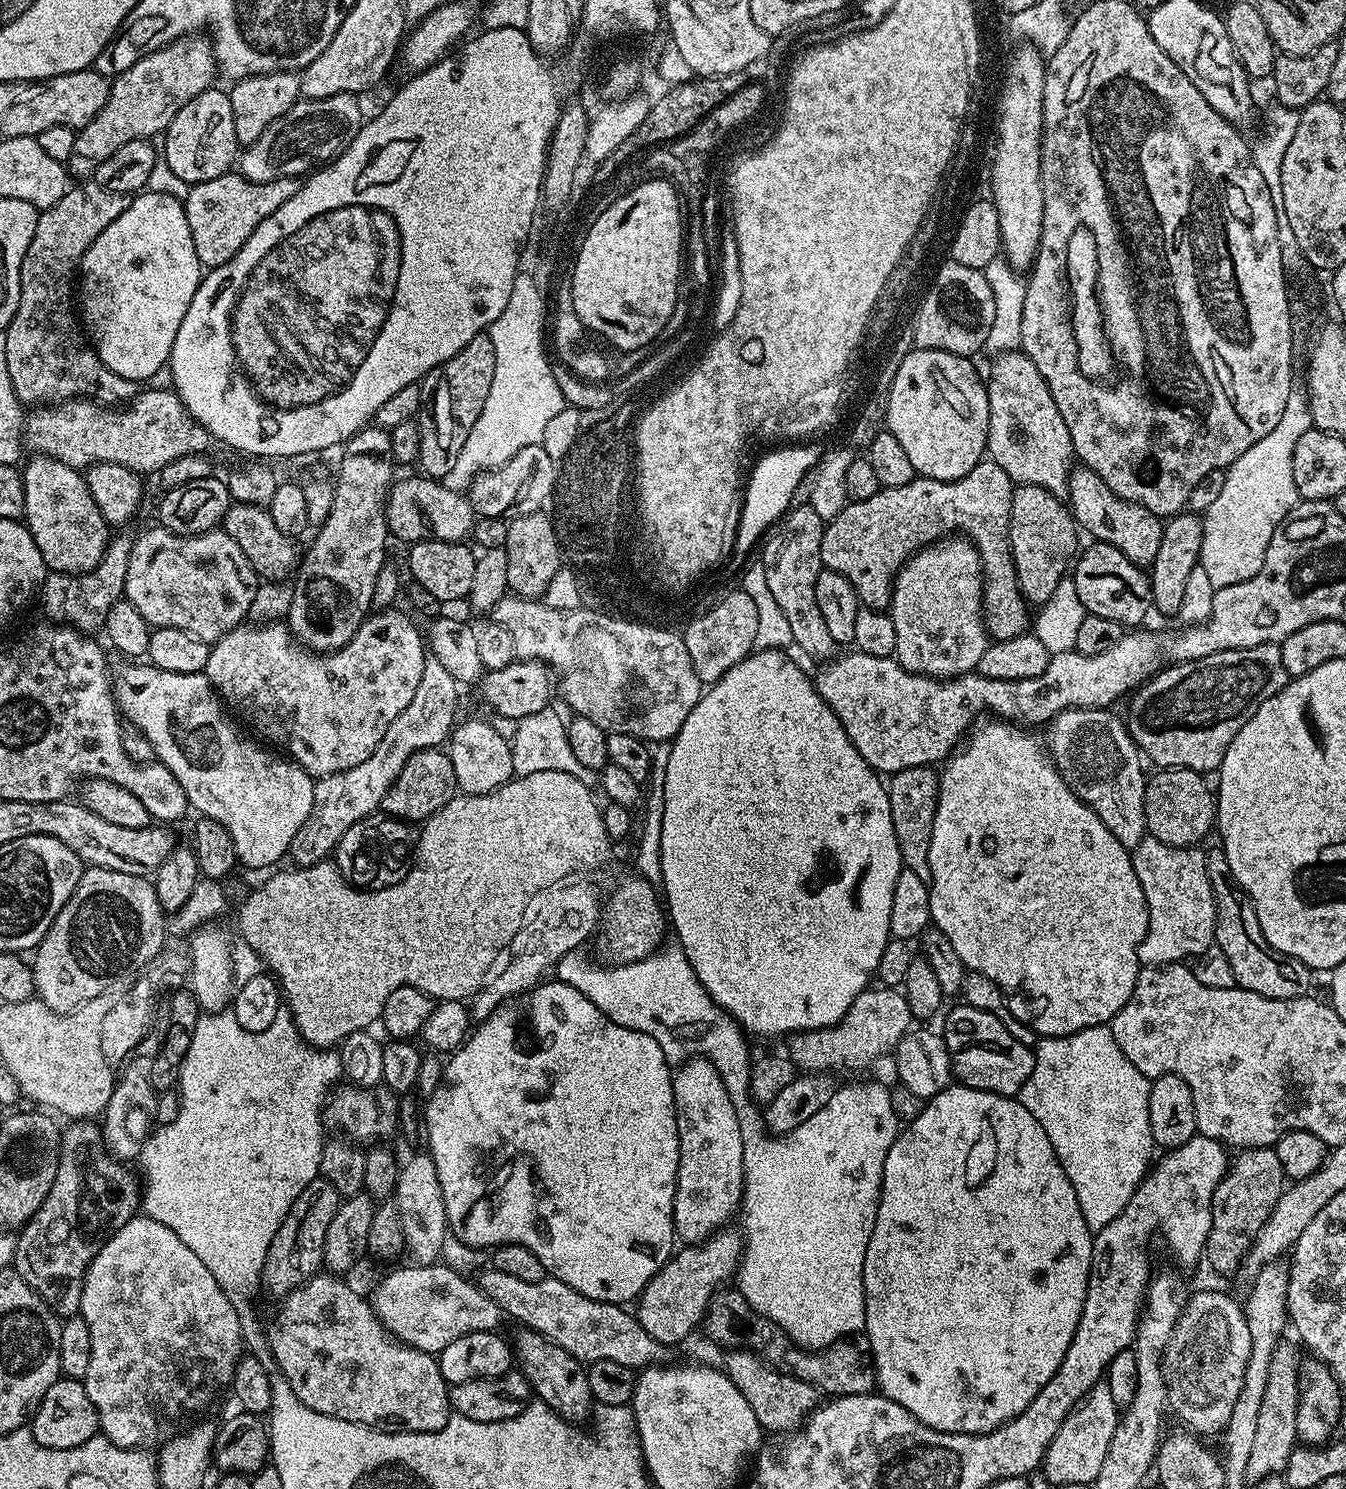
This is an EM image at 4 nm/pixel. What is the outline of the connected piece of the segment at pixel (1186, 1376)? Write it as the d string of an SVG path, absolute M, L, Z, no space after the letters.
M1193 1291L1188 1297L1187 1304L1184 1306L1184 1312L1178 1318L1176 1329L1168 1343L1168 1349L1164 1352L1164 1381L1168 1387L1168 1408L1171 1409L1171 1411L1176 1411L1177 1414L1189 1424L1185 1425L1197 1433L1205 1434L1204 1432L1216 1431L1219 1433L1228 1423L1230 1414L1234 1410L1234 1402L1238 1402L1238 1394L1242 1390L1242 1382L1246 1378L1246 1362L1250 1362L1250 1326L1248 1325L1248 1319L1244 1317L1243 1307L1241 1307L1239 1303L1235 1304L1224 1292Z

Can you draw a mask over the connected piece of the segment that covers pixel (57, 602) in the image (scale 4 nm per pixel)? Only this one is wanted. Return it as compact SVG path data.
M113 535L108 542L104 557L88 572L64 573L49 571L42 581L44 612L49 621L76 628L85 634L96 634L110 614L110 606L122 599L126 569L130 566L133 537Z

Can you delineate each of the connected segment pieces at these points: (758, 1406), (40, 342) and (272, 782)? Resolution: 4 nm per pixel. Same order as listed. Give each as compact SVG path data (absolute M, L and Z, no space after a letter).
M728 1350L723 1353L725 1376L738 1386L738 1394L750 1402L754 1418L758 1418L761 1429L768 1434L787 1434L796 1431L821 1403L821 1393L813 1384L795 1380L784 1372L777 1372L765 1364L755 1352L747 1350Z
M94 182L77 184L80 184L77 188L76 185L69 187L68 192L62 194L58 202L54 202L54 206L40 212L38 226L34 226L34 238L30 238L30 246L26 246L26 258L22 258L18 310L3 333L6 338L6 366L12 389L16 392L16 399L24 406L40 406L45 402L63 402L80 397L95 398L105 406L112 406L117 403L115 400L131 401L138 392L137 381L114 374L114 370L101 362L85 329L78 323L78 304L74 299L74 281L86 250L90 250L94 238L98 238L98 234L102 234L102 230L106 230L106 226L110 226L110 222L114 222L114 218L118 218L118 214L128 208L130 200L125 193L106 190Z
M148 662L129 664L132 665L114 676L112 698L115 707L132 723L129 725L135 731L143 732L150 746L154 746L156 760L167 766L174 778L178 778L189 805L195 811L197 808L201 817L218 822L228 831L234 842L236 859L241 865L268 868L283 856L287 857L294 834L298 834L314 806L313 777L299 764L287 759L279 760L267 752L267 747L259 748L254 741L240 736L239 730L224 717L225 709L207 676L198 672L174 674L153 668Z

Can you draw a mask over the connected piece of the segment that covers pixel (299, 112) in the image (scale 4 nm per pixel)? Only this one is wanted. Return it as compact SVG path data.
M351 92L334 94L330 98L314 98L296 101L282 118L270 122L262 130L258 142L247 145L238 156L239 175L255 184L274 182L278 178L303 177L313 170L333 161L340 156L366 123L366 115Z

